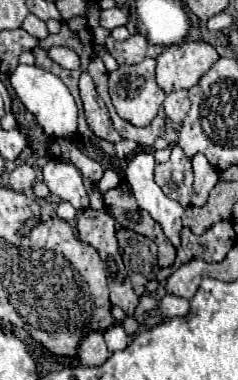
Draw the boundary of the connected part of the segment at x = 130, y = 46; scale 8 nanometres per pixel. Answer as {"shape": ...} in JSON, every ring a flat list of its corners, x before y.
{"shape":[[133,34,129,40,125,42,117,42,109,36,109,40,105,40,105,48,107,52,119,62,119,64,139,64,143,58,151,56,157,58,163,52,163,46,155,46,151,44,145,36,141,34]]}

